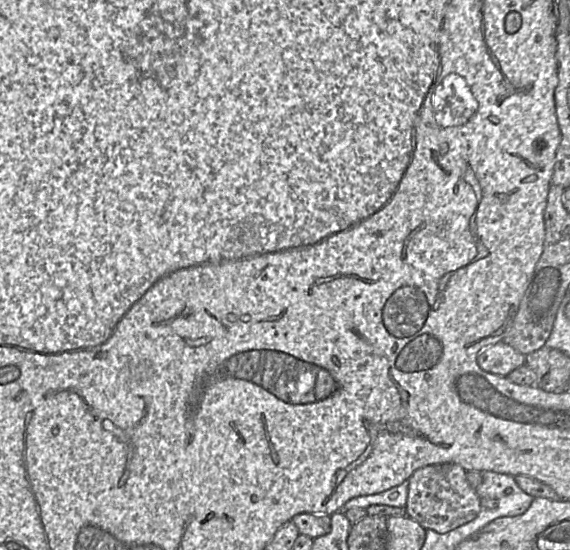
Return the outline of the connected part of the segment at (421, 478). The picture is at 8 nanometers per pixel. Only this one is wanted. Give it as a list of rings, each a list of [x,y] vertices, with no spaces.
[[[444,463],[425,466],[416,470],[408,481],[406,516],[425,530],[447,533],[475,519],[482,509],[480,498],[466,480],[466,471],[460,465]]]

